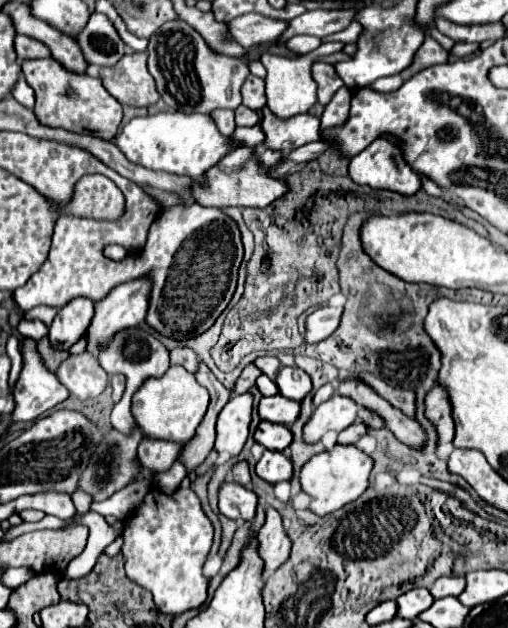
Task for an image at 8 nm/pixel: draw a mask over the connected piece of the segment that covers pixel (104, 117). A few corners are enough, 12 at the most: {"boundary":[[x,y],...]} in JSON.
{"boundary":[[25,60],[35,116],[113,140],[121,104],[101,78]]}

